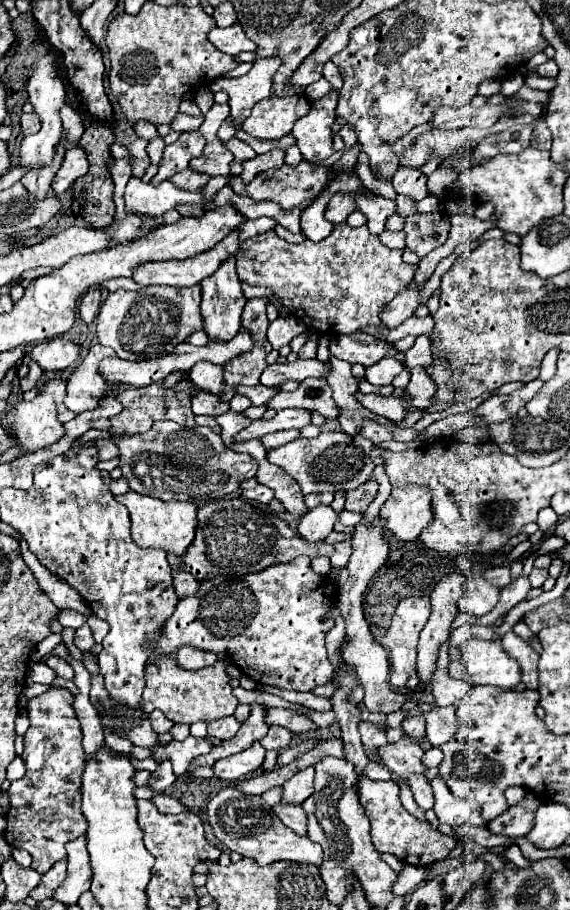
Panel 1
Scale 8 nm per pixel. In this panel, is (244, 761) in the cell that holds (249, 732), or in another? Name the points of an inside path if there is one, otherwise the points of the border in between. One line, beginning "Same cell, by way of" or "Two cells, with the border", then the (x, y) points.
Two cells, with the border (213, 767), (216, 763), (218, 763), (219, 760), (238, 754), (239, 752), (247, 751), (247, 748), (250, 748), (254, 743), (260, 742)

